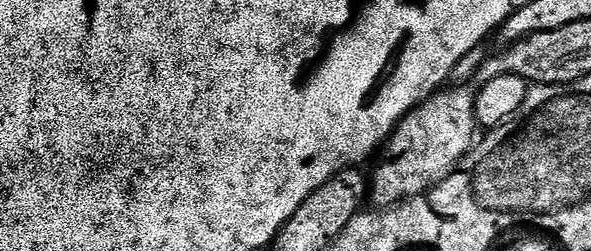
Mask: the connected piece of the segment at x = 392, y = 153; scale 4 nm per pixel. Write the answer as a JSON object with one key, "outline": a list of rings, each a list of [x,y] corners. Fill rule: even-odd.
{"outline":[[[469,86],[454,87],[454,92],[438,90],[412,108],[399,123],[384,145],[385,157],[371,172],[371,200],[378,209],[389,210],[406,200],[424,196],[440,180],[446,180],[458,167],[465,155],[475,148],[473,135],[479,132],[477,97]]]}

